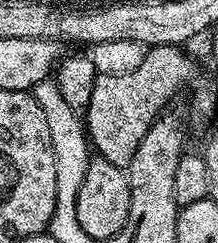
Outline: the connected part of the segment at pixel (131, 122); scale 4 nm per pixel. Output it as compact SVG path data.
M157 44L146 49L143 61L128 72L116 76L99 74L85 115L85 132L89 144L102 159L126 169L149 126L171 100L195 76L195 64L174 44Z

